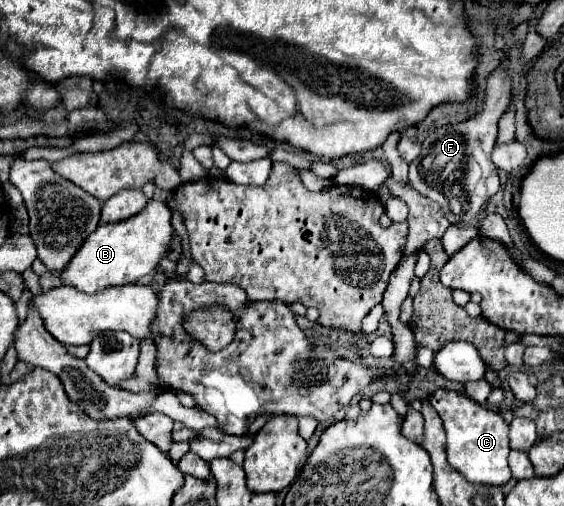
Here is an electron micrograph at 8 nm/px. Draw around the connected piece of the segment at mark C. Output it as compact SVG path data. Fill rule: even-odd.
M436 390L430 396L430 402L438 410L446 428L446 454L450 466L460 470L460 474L470 482L486 482L494 486L506 484L512 474L508 466L508 424L504 422L504 418L496 410L480 406L466 394L458 394L452 390Z

